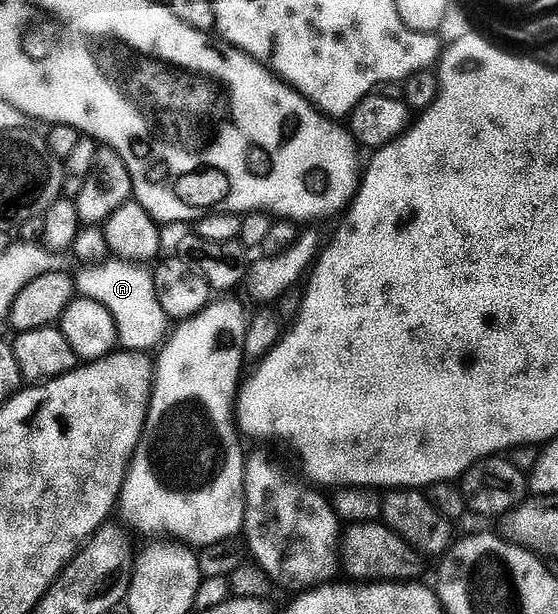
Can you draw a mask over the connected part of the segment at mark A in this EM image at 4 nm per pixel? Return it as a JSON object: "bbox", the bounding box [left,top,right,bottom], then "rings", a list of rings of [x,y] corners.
{"bbox":[75,260,171,352],"rings":[[[110,260],[82,271],[75,278],[80,297],[95,300],[111,312],[117,325],[118,341],[126,351],[153,352],[166,341],[171,330],[171,319],[163,312],[163,304],[159,304],[159,296],[155,292],[153,275],[144,265]]]}

